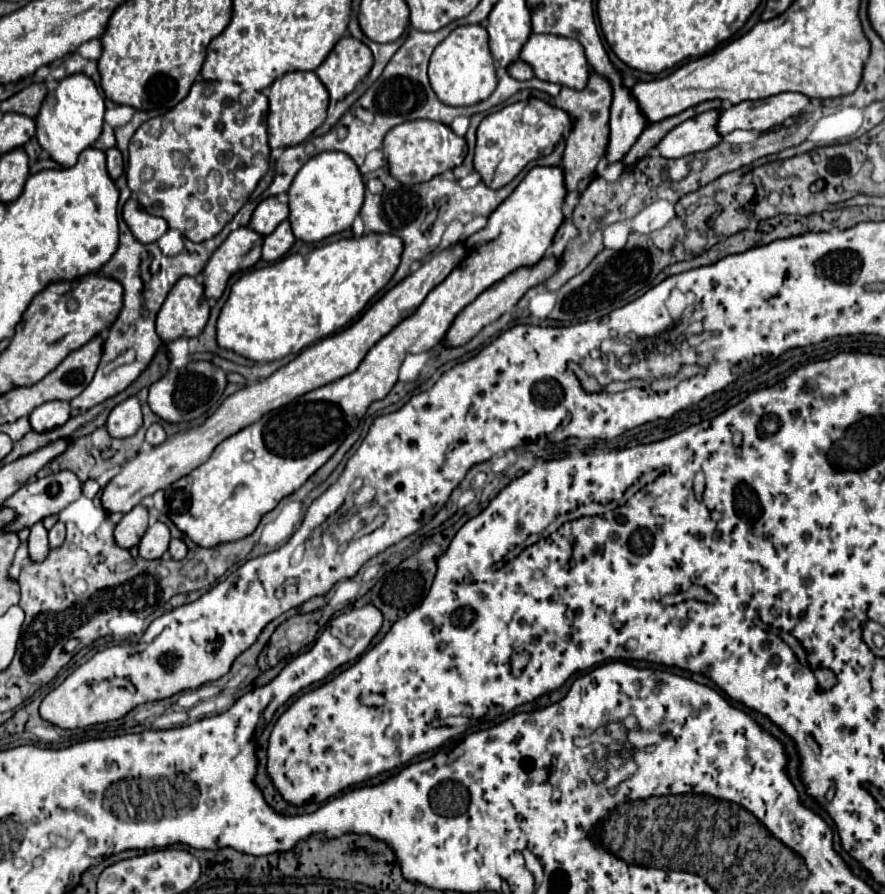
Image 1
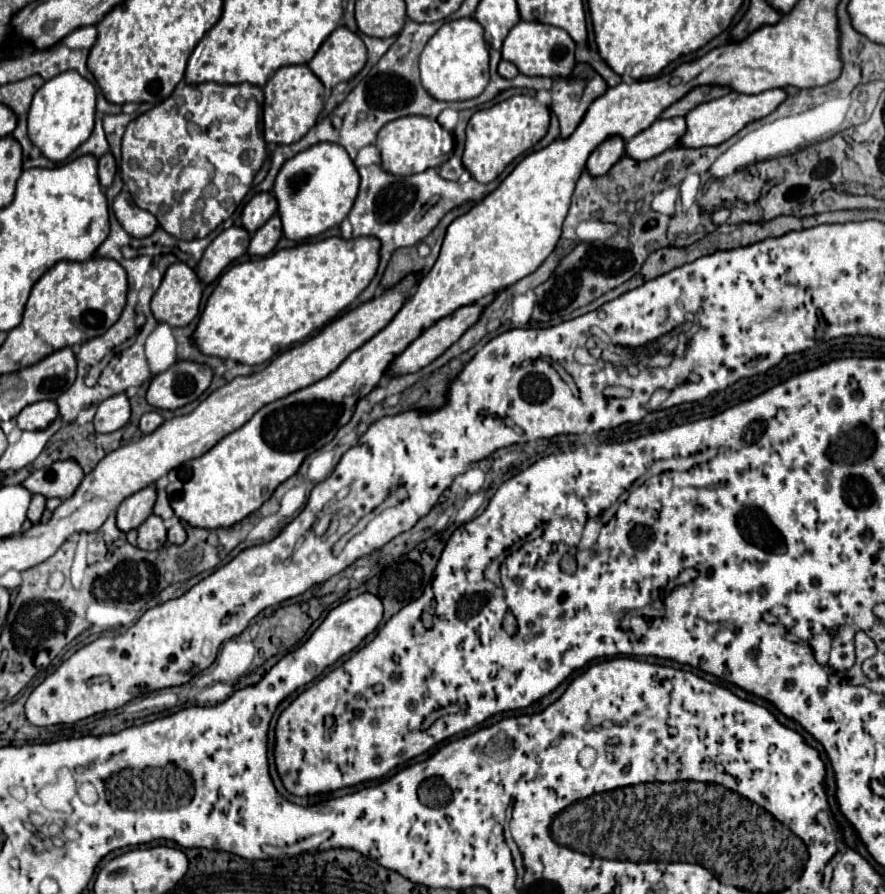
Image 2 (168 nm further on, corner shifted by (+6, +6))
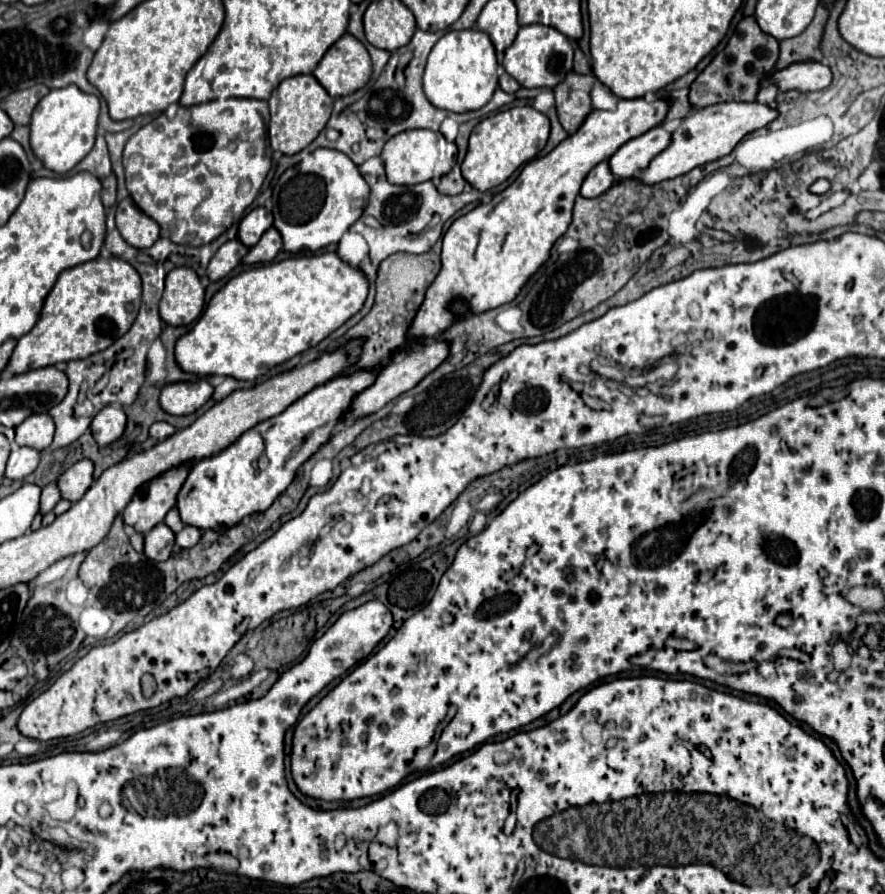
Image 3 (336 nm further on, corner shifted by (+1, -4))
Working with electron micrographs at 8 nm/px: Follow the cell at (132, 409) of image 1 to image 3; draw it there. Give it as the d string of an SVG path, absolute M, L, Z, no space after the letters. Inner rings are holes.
M105 406L101 408L95 416L93 416L93 422L91 422L91 432L93 432L93 438L99 446L107 446L111 442L115 442L123 430L125 430L125 412L121 406Z

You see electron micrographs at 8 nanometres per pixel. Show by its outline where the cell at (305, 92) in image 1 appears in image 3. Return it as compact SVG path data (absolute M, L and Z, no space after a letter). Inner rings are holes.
M311 74L285 78L269 98L270 120L267 125L268 139L273 150L283 154L297 154L307 148L319 132L325 128L333 110L333 98Z

